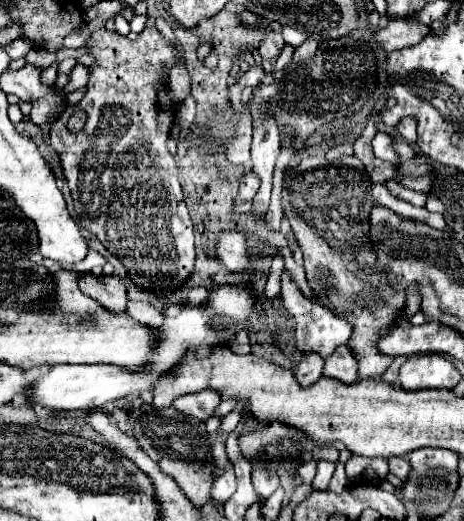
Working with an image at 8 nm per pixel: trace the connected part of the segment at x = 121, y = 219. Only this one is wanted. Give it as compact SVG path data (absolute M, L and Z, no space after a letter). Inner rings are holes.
M145 27L135 41L119 35L117 31L95 29L85 43L95 63L89 65L89 81L85 85L85 97L63 113L59 123L49 129L49 141L61 159L65 179L75 205L75 217L79 227L95 235L109 253L125 265L129 279L143 291L173 293L183 287L195 269L195 245L193 227L183 201L179 183L179 171L173 155L167 151L167 139L175 121L175 107L171 101L171 87L167 81L169 69L181 59L177 45L169 43L157 27ZM85 109L87 123L79 133L67 131L67 119L73 111Z

